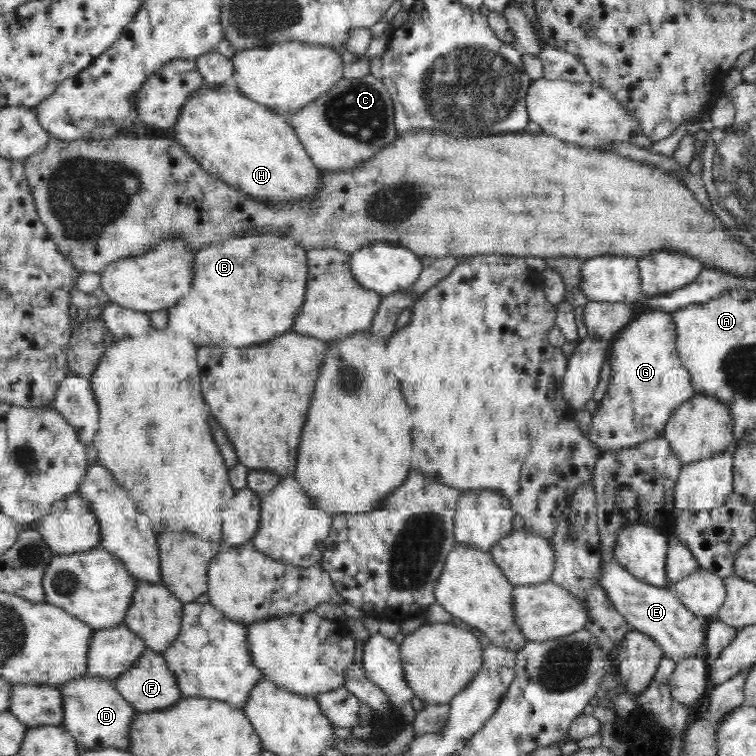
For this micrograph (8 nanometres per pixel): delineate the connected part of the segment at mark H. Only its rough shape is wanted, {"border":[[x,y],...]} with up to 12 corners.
{"border":[[205,84],[174,138],[258,200],[315,198],[287,116]]}

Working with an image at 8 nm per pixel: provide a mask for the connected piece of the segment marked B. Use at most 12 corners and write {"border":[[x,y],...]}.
{"border":[[248,232],[196,254],[168,309],[192,343],[250,346],[290,330],[307,252]]}

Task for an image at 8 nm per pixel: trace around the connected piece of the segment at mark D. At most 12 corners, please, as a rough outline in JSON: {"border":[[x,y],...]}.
{"border":[[112,681],[59,689],[64,727],[87,750],[127,750],[139,712]]}

